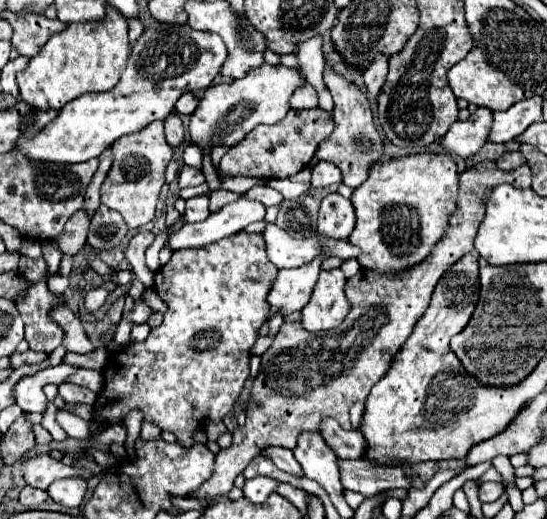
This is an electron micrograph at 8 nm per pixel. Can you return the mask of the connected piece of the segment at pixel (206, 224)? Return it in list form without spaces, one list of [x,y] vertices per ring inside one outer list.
[[[239,195],[237,201],[225,205],[221,211],[211,213],[209,219],[201,223],[185,223],[175,235],[171,235],[169,247],[173,251],[185,247],[205,247],[223,237],[239,233],[253,221],[263,221],[263,219],[265,219],[265,205],[253,199],[245,199],[245,195]]]

